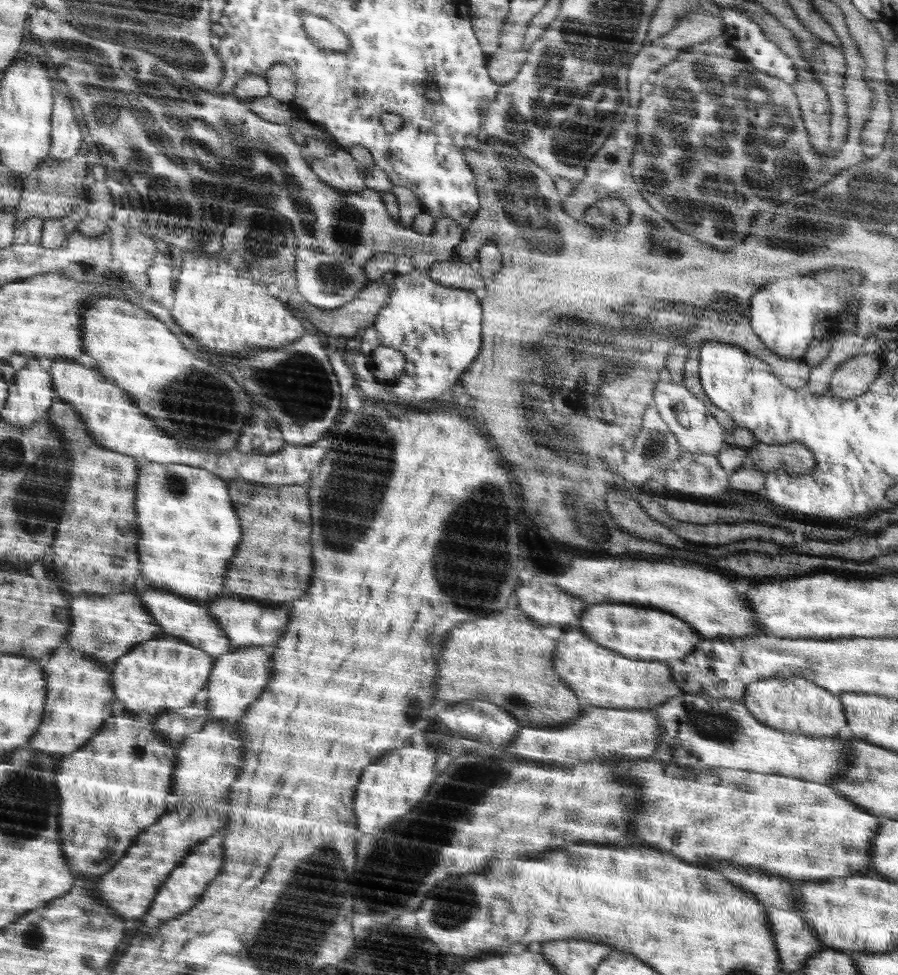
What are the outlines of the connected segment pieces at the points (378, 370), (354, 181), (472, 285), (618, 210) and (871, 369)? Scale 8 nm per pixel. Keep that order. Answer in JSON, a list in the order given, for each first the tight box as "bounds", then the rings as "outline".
[{"bounds":[369,346,406,386],"outline":[[[379,346],[371,354],[369,369],[380,382],[392,386],[402,376],[406,362],[403,354],[391,346]]]},{"bounds":[310,148,366,193],"outline":[[[335,148],[332,155],[312,158],[310,165],[320,180],[338,190],[360,193],[366,188],[357,162],[347,149]]]},{"bounds":[427,261,487,291],"outline":[[[438,261],[433,262],[427,271],[432,278],[437,276],[436,280],[440,278],[440,282],[448,287],[474,291],[487,285],[486,278],[479,271],[473,270],[469,263]]]},{"bounds":[584,198,630,226],"outline":[[[604,198],[594,202],[586,214],[584,220],[590,226],[602,226],[602,224],[628,224],[630,220],[630,208],[626,206],[624,200],[618,198]]]},{"bounds":[831,353,882,398],"outline":[[[862,353],[844,362],[831,378],[831,391],[839,398],[864,394],[882,368],[882,360],[872,353]]]}]

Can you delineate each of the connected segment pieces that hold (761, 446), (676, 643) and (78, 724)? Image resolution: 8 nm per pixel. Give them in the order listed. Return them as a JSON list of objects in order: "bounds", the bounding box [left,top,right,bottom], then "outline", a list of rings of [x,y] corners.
[{"bounds":[742,441,815,474],"outline":[[[758,441],[747,447],[742,466],[756,466],[766,473],[772,469],[782,469],[789,473],[804,474],[815,467],[815,455],[801,442],[772,446]]]},{"bounds":[578,603,704,660],"outline":[[[600,603],[584,610],[578,627],[588,637],[614,652],[634,660],[683,659],[695,650],[696,643],[704,637],[687,621],[660,609],[622,603]]]},{"bounds":[29,644,116,756],"outline":[[[61,644],[45,660],[48,673],[49,690],[52,696],[47,700],[47,714],[43,724],[29,744],[48,754],[67,756],[78,752],[86,743],[90,743],[103,730],[107,720],[112,718],[112,704],[116,702],[113,672],[102,666],[99,660],[83,650]]]}]

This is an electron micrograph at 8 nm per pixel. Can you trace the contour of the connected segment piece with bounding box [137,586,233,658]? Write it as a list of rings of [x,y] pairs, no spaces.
[[[140,586],[137,592],[156,622],[165,630],[164,636],[183,638],[196,645],[196,648],[212,653],[216,658],[232,650],[231,638],[211,614],[208,604],[194,602],[193,599],[187,597],[180,598],[180,595],[170,594],[170,592],[150,592],[150,590],[152,589]]]

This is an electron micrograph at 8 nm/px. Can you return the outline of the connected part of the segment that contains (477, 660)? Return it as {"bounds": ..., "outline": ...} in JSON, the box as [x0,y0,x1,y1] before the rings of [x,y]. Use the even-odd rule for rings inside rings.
{"bounds":[435,606,583,727],"outline":[[[515,606],[448,632],[435,676],[436,698],[452,705],[466,700],[491,701],[507,709],[524,727],[557,727],[575,719],[583,705],[555,672],[557,641],[546,638],[540,627]]]}

